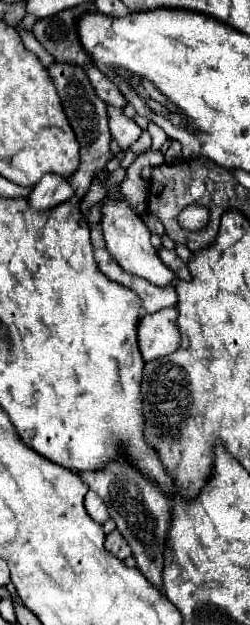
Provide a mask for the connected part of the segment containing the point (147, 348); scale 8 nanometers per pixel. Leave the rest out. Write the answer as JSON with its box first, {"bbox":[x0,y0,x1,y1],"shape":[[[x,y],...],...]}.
{"bbox":[137,307,179,361],"shape":[[[167,307],[155,313],[145,313],[137,323],[137,343],[145,361],[173,353],[179,345],[177,309]]]}

